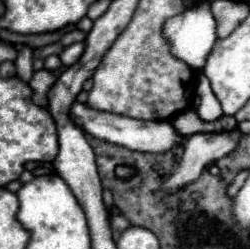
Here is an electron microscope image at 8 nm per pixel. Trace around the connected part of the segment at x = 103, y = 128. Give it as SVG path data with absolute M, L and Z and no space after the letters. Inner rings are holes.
M79 101L71 109L71 117L75 119L75 123L79 123L85 129L85 133L89 133L101 141L133 149L133 151L167 153L167 151L179 147L181 143L185 143L185 137L179 135L179 131L175 131L173 123L169 123L169 121L143 121L143 119L131 119L131 117L123 117L123 115L115 115L115 113L93 111L91 107L85 107Z

